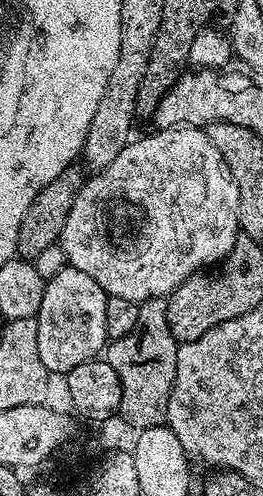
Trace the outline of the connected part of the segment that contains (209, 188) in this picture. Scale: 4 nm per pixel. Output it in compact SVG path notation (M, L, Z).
M175 126L173 130L156 130L145 138L137 137L128 143L122 152L104 170L93 173L85 181L83 188L78 192L74 200L74 208L70 208L70 216L66 216L66 228L62 228L62 236L58 245L68 257L68 265L78 268L78 272L86 272L98 284L108 297L122 296L122 300L134 300L142 303L148 298L162 298L177 290L191 274L199 274L205 268L215 267L224 261L232 253L237 238L241 237L242 231L239 222L239 190L231 175L223 154L207 138L203 129L195 126Z

